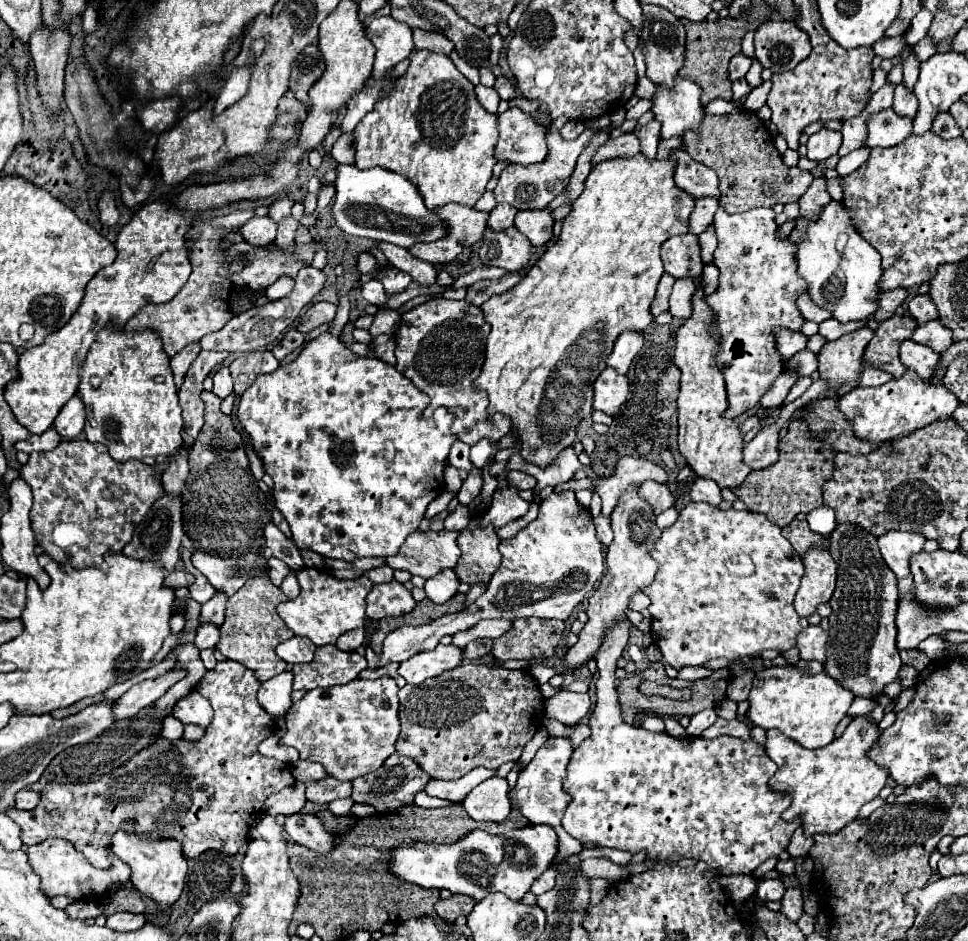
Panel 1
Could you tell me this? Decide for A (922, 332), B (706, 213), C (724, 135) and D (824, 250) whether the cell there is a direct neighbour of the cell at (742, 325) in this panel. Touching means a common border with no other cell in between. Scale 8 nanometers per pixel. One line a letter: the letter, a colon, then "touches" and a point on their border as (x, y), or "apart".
A: apart
B: touches (713, 215)
C: touches (743, 211)
D: touches (797, 264)

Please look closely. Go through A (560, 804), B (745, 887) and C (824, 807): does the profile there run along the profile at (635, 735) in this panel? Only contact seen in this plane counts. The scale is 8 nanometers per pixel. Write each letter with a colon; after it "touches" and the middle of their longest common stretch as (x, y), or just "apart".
A: touches (569, 805)
B: touches (735, 874)
C: touches (780, 792)

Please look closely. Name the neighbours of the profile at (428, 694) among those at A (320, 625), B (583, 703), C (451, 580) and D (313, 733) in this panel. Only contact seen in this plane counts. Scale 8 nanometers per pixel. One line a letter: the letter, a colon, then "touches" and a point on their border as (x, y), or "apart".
A: apart
B: touches (544, 707)
C: apart
D: touches (399, 720)

